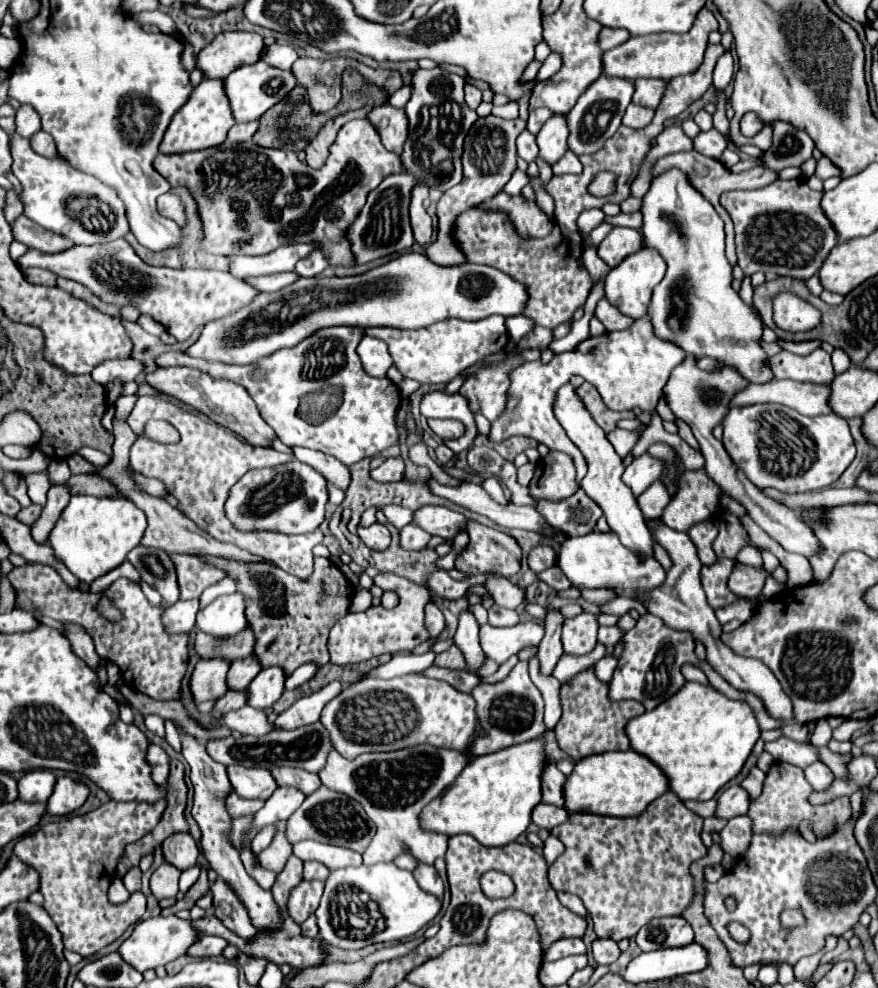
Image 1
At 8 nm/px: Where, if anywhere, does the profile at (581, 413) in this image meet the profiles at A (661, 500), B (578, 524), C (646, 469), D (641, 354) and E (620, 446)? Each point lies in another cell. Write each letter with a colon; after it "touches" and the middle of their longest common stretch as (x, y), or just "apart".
A: touches (640, 508)
B: touches (592, 499)
C: touches (627, 485)
D: touches (566, 433)
E: touches (613, 446)

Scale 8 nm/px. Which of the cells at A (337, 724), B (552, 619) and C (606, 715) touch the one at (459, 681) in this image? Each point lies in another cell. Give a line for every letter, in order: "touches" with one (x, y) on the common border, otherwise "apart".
A: touches (447, 682)
B: apart
C: apart

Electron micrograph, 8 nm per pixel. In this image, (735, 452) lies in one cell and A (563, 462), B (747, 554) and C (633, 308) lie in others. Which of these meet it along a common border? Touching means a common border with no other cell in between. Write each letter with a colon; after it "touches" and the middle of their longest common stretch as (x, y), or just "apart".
A: apart
B: apart
C: apart

